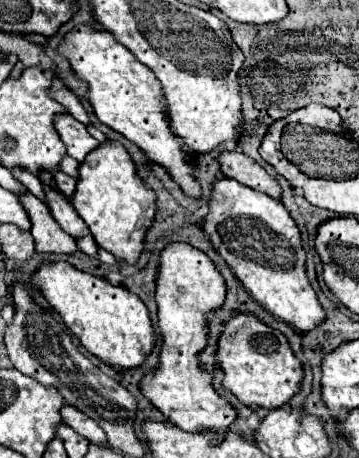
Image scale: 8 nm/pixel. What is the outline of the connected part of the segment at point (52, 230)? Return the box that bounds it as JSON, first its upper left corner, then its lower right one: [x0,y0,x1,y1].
[18,194,78,254]

